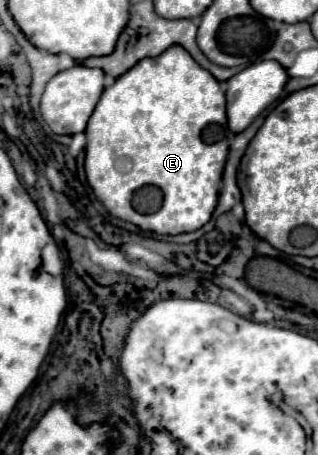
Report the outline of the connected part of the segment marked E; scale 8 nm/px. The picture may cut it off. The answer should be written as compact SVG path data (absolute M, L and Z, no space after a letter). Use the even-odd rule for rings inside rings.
M173 45L173 49L167 49L161 57L139 61L103 91L85 129L87 183L103 207L117 219L161 235L197 231L211 219L217 205L221 173L229 151L225 133L225 93L221 91L219 81L211 73L205 73L205 69L201 69L185 49ZM145 185L159 187L163 193L161 209L155 213L139 213L131 205L134 193Z

